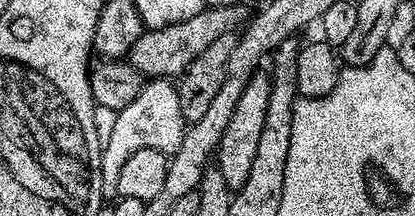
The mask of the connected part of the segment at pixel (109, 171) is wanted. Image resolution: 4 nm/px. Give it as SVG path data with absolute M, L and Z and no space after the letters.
M170 79L147 80L142 86L140 95L136 95L136 99L132 99L132 103L128 103L128 107L117 110L115 117L118 118L115 119L110 134L105 134L102 147L102 196L106 199L113 198L117 194L120 167L124 167L124 163L128 163L128 159L132 155L136 155L136 151L155 149L161 153L173 155L180 147L188 128L188 122L182 115L182 94L179 93L177 84Z

